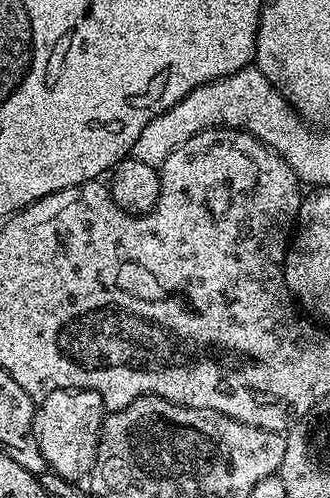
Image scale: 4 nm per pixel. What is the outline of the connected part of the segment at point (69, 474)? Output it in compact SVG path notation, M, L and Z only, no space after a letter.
M60 389L40 398L33 414L33 434L46 466L65 480L80 482L88 478L97 458L101 424L106 416L103 399L90 389Z

